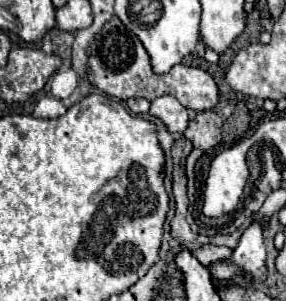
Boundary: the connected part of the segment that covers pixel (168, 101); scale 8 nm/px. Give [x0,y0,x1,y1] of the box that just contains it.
[150,95,188,135]

